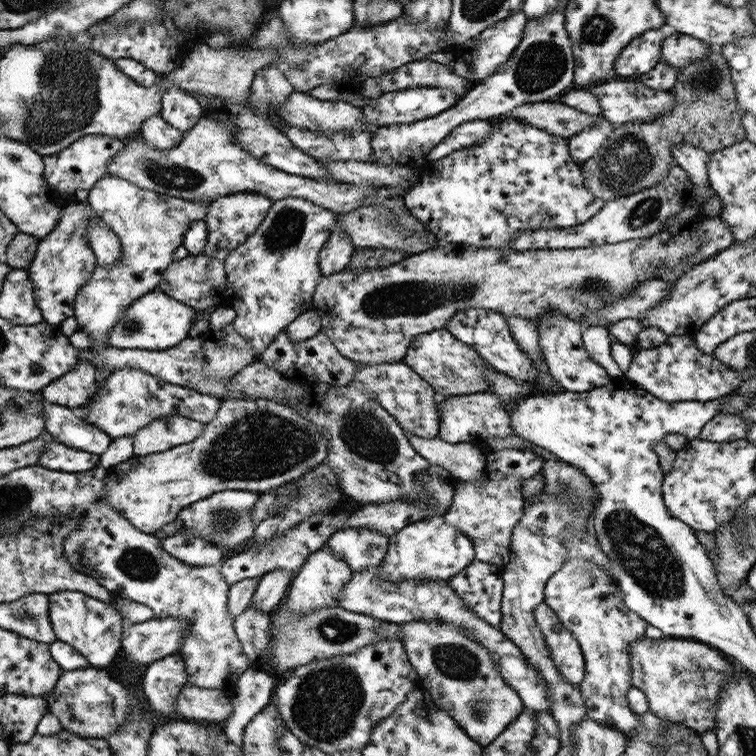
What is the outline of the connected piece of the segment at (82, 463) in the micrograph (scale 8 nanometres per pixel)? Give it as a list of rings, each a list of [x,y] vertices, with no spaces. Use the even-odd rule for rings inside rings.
[[[56,441],[46,444],[43,450],[45,451],[38,457],[37,464],[60,472],[84,472],[93,469],[100,462],[98,454],[82,452]]]

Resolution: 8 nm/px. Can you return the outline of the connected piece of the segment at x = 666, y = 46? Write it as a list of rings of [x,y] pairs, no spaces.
[[[674,32],[662,43],[661,60],[680,70],[682,67],[688,67],[690,62],[706,57],[707,52],[709,52],[707,42]]]

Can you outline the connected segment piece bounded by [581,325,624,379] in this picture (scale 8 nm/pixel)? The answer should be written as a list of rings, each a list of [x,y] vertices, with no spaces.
[[[588,326],[582,331],[581,336],[582,345],[584,345],[584,349],[586,349],[591,360],[605,368],[612,378],[621,379],[624,376],[624,372],[619,369],[618,364],[614,362],[611,355],[615,341],[608,327]]]

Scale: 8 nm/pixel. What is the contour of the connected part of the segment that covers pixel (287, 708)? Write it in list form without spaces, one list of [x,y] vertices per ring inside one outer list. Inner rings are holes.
[[[400,639],[380,640],[354,654],[333,656],[296,667],[286,680],[277,684],[274,702],[285,726],[310,748],[317,748],[330,755],[339,750],[361,751],[370,742],[370,735],[377,723],[390,716],[410,693],[416,691],[416,678],[403,642]]]

